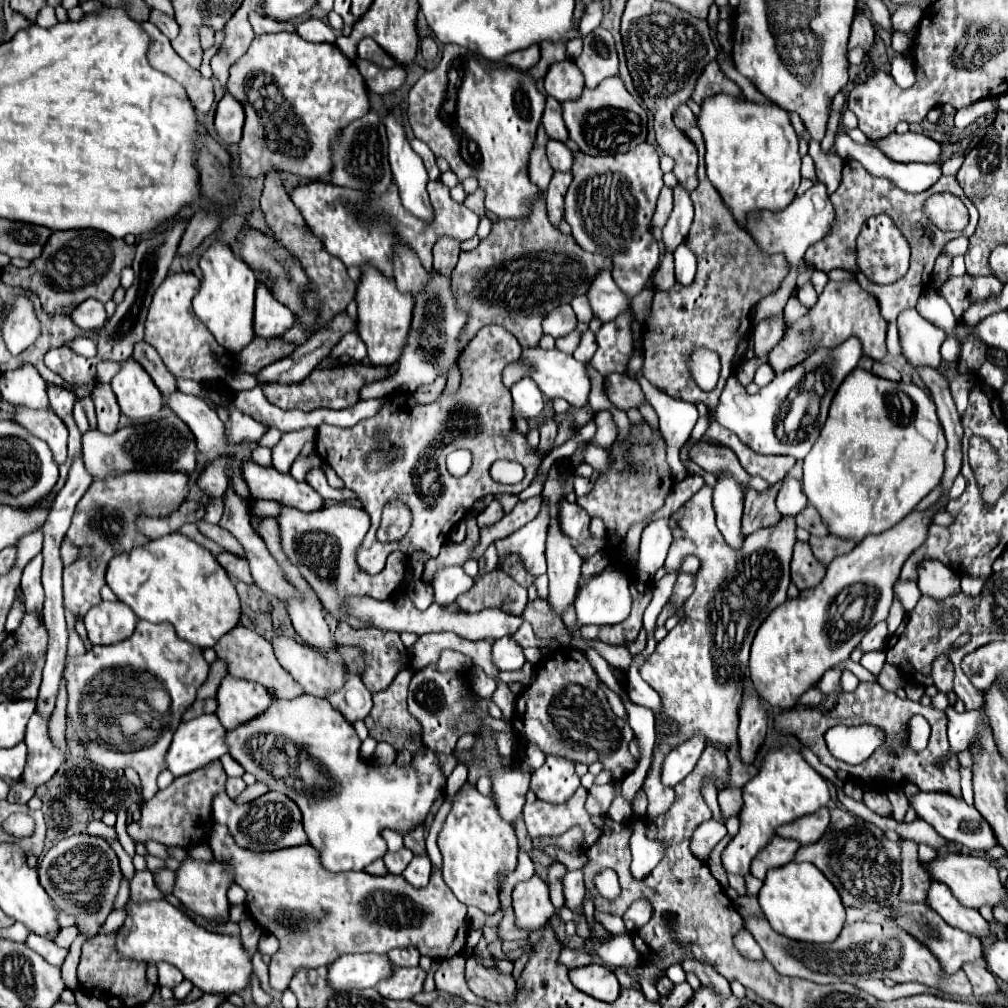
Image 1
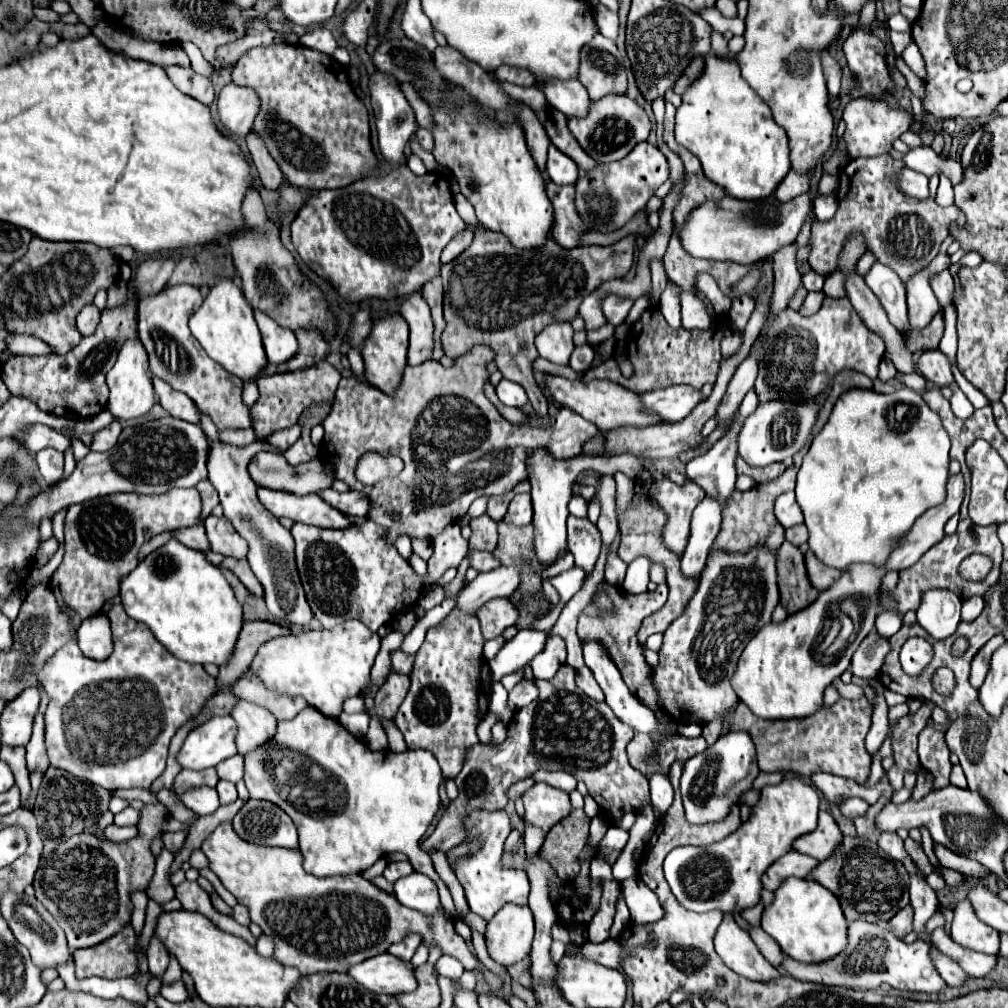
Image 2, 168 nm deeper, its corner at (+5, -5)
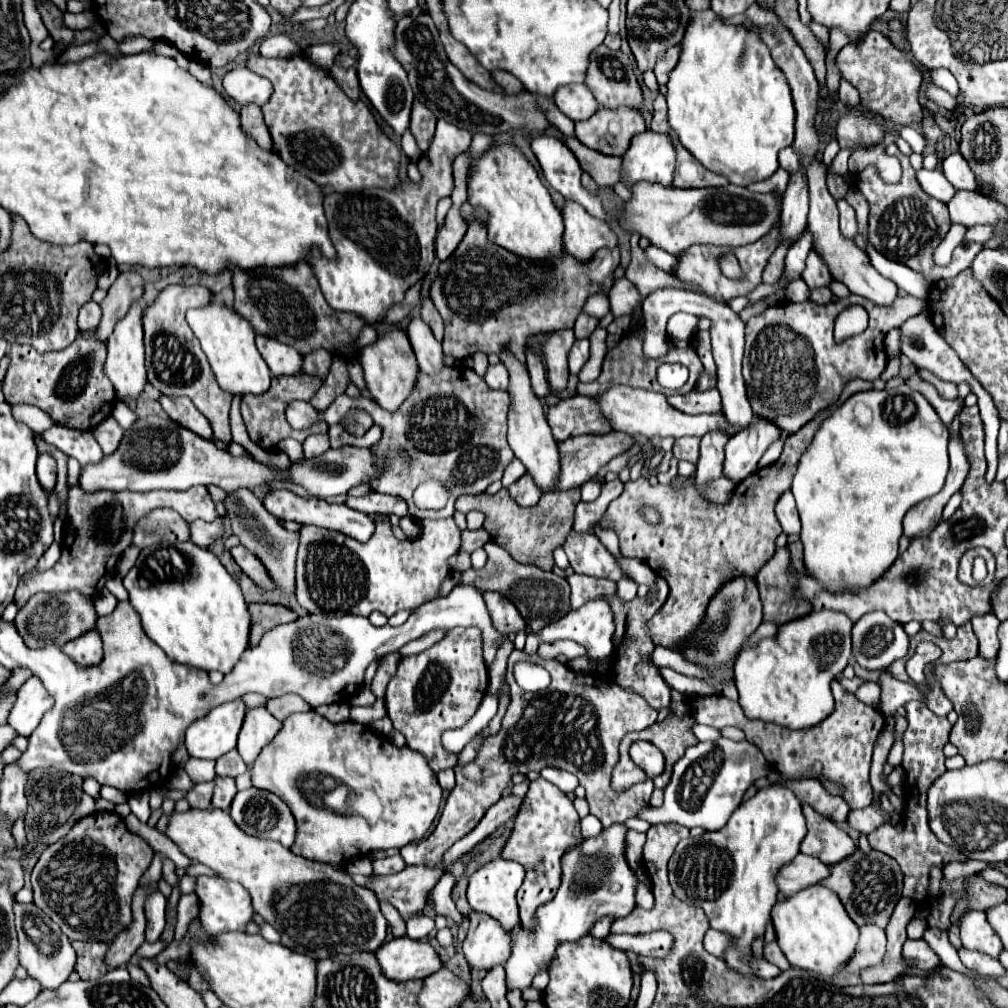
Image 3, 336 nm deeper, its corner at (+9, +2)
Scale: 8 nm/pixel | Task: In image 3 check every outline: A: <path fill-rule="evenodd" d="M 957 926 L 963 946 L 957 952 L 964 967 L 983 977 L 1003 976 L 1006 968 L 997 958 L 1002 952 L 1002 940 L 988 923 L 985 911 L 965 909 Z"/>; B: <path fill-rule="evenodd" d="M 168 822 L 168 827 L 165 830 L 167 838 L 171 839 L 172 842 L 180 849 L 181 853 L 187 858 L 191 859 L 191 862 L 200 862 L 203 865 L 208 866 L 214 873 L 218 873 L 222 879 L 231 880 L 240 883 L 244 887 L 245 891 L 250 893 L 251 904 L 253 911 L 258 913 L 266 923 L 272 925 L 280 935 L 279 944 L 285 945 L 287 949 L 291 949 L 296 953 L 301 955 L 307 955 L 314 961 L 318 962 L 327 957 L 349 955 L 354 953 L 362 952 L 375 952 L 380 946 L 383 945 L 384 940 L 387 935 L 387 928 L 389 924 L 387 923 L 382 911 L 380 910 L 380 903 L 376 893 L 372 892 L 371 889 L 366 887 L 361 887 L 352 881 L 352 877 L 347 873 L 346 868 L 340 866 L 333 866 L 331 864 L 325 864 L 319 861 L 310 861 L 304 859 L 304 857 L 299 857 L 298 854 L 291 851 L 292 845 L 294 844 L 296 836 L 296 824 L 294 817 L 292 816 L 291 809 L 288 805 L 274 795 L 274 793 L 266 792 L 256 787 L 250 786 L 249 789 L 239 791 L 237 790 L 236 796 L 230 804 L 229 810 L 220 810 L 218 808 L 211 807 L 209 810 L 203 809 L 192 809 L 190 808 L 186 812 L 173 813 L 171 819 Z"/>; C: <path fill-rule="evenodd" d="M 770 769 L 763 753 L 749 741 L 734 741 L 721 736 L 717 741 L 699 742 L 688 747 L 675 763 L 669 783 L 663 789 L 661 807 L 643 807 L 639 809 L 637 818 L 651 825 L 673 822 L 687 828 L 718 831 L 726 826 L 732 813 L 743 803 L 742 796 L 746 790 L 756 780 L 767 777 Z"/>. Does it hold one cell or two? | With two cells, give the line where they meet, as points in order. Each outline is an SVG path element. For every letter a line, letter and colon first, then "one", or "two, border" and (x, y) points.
A: two, border (963, 947), (979, 950), (996, 958)
B: two, border (229, 810), (231, 818), (248, 834), (277, 840), (290, 848)
C: one

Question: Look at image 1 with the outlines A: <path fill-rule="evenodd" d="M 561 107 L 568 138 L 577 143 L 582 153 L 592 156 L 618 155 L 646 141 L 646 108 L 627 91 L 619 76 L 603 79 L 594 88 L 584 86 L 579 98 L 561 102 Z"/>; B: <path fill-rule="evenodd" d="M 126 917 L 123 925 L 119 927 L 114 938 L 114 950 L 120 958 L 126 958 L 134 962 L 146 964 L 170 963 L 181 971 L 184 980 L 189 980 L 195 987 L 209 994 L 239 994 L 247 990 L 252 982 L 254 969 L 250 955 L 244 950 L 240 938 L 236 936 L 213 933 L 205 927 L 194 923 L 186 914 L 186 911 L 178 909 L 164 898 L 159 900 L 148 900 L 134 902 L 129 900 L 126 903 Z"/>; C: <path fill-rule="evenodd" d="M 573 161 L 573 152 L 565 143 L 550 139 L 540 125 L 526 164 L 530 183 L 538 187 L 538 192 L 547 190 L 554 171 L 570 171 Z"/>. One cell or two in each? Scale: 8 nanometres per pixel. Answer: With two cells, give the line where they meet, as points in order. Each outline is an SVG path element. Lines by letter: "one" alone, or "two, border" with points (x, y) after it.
A: one
B: one
C: two, border (549, 138), (545, 143), (545, 153), (549, 165), (554, 170)

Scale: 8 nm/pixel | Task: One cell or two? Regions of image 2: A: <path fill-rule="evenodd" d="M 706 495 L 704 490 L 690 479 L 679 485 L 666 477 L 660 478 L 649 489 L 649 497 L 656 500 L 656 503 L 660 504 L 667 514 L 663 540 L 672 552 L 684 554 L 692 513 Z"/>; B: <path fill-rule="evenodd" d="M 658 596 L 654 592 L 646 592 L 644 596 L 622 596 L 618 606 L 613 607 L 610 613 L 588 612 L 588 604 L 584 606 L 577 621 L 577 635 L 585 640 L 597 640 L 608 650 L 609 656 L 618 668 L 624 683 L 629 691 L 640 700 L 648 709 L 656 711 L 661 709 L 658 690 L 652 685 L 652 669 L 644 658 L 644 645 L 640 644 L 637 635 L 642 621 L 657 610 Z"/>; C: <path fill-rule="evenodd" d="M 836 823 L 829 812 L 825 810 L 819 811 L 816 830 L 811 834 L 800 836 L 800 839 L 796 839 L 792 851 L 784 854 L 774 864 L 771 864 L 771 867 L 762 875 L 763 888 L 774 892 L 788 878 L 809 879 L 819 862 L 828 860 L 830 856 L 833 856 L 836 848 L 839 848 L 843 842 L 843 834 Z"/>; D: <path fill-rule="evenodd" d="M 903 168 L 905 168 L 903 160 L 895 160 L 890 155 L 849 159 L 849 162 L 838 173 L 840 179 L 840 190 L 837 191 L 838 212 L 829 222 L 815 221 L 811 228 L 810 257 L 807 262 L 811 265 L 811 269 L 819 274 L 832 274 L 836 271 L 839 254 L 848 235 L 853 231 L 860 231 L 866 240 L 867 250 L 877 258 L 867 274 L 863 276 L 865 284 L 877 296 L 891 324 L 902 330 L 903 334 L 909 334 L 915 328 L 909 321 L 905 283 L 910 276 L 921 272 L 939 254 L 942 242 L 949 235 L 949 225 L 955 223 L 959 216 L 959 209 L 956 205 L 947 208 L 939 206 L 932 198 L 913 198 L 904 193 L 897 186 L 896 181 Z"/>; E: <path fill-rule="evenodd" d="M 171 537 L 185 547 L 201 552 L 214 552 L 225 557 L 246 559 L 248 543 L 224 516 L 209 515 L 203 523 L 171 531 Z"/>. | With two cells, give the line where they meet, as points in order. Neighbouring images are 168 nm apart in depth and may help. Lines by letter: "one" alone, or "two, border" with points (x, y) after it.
A: one
B: one
C: two, border (792, 849), (809, 855), (818, 863)
D: two, border (877, 261), (887, 265), (904, 283)
E: two, border (204, 523), (207, 537), (209, 550)

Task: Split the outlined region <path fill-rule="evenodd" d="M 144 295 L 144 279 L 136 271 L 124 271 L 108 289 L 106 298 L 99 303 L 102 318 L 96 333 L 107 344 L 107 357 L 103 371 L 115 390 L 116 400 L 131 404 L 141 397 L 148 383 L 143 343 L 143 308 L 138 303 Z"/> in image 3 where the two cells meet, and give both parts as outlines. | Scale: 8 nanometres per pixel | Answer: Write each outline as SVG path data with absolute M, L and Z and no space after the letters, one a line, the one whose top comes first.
M124 271L108 289L106 298L99 303L102 318L96 333L102 342L107 342L117 321L124 318L132 304L144 295L144 279L136 271Z
M138 302L132 304L124 318L117 321L110 336L108 336L107 357L103 371L115 390L116 400L131 404L141 397L148 383L145 365L145 345L143 343L143 308Z

